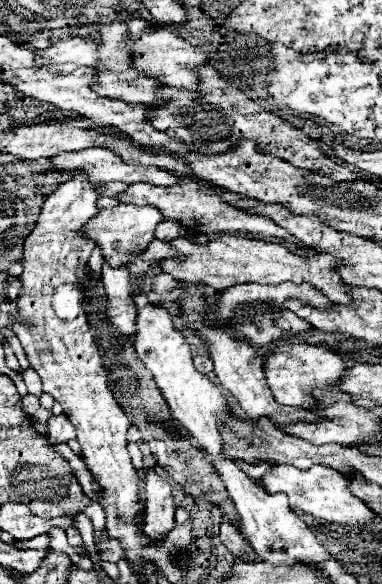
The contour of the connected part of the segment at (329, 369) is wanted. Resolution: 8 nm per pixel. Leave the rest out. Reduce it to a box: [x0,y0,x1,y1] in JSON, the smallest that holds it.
[264,343,348,409]

